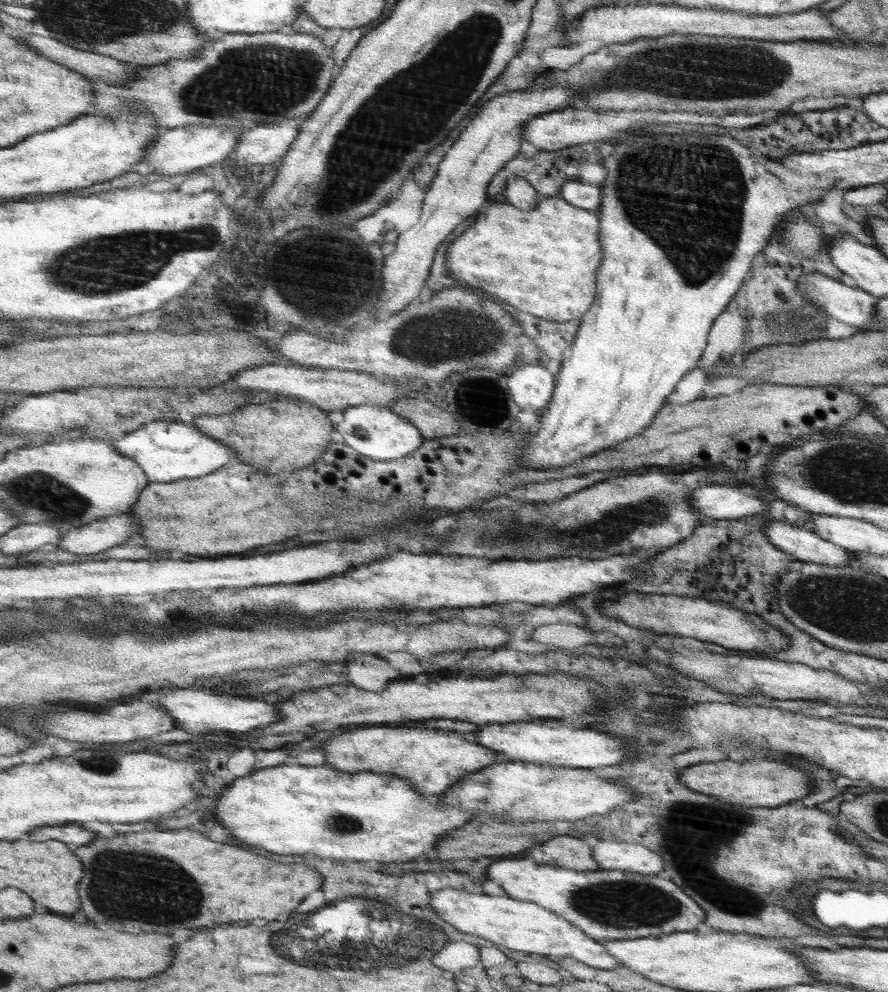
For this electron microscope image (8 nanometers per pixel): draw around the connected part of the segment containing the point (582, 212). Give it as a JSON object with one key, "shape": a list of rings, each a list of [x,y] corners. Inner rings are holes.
{"shape":[[[548,197],[542,198],[542,201],[539,202],[532,210],[518,210],[518,208],[514,208],[514,206],[508,204],[494,204],[495,201],[490,201],[490,208],[484,213],[476,213],[480,214],[478,216],[478,220],[462,234],[462,236],[458,236],[456,240],[454,240],[454,246],[450,246],[450,250],[448,250],[448,246],[446,247],[446,265],[450,267],[450,273],[452,273],[452,284],[456,284],[456,280],[458,280],[458,284],[470,284],[470,286],[476,286],[476,288],[482,288],[482,290],[486,290],[488,294],[494,294],[498,300],[504,300],[504,302],[508,302],[508,304],[512,304],[514,308],[518,308],[518,310],[524,310],[524,312],[530,312],[530,314],[534,314],[534,316],[540,316],[540,318],[558,321],[558,322],[566,322],[570,320],[581,320],[584,315],[590,310],[592,306],[592,302],[594,302],[594,298],[596,298],[596,270],[598,270],[598,266],[600,266],[600,262],[602,262],[602,258],[604,258],[604,251],[602,251],[602,245],[600,245],[600,239],[598,239],[598,212],[597,210],[589,211],[585,208],[578,208],[576,205],[569,204],[566,200],[563,200],[561,197]]]}

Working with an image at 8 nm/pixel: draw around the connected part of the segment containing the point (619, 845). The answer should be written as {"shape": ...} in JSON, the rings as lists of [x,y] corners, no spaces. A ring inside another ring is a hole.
{"shape":[[[596,840],[592,844],[599,869],[634,871],[643,875],[657,875],[666,867],[662,853],[656,853],[647,845],[614,840]]]}

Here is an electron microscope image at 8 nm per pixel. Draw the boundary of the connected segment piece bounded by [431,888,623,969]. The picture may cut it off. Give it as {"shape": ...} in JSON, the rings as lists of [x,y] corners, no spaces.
{"shape":[[[446,888],[432,894],[431,906],[438,916],[445,921],[444,926],[454,926],[454,929],[458,929],[458,931],[472,933],[491,940],[494,944],[500,942],[500,945],[507,949],[510,948],[510,950],[518,950],[532,955],[552,954],[552,957],[571,957],[572,959],[580,960],[584,965],[601,969],[618,968],[623,964],[618,958],[607,952],[602,941],[588,936],[587,933],[577,928],[571,921],[557,916],[554,912],[549,912],[538,904],[525,902],[524,900],[515,900],[506,894],[502,894],[502,896],[488,896],[488,894],[484,893],[472,895],[464,890]]]}

